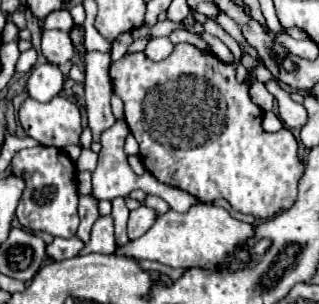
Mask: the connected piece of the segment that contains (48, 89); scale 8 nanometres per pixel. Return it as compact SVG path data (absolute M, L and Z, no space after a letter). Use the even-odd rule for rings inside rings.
M44 63L30 71L30 77L26 81L26 91L32 99L40 103L48 103L52 97L56 97L62 91L62 73L56 65Z

